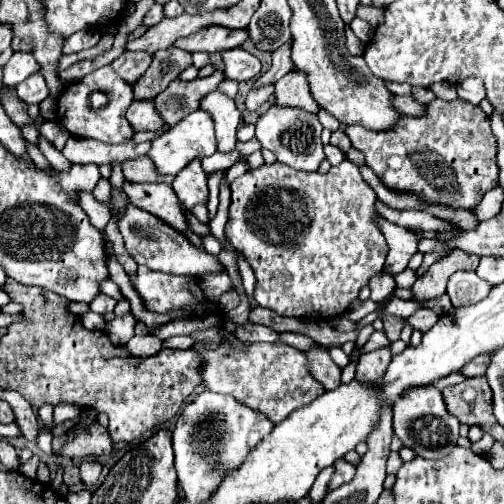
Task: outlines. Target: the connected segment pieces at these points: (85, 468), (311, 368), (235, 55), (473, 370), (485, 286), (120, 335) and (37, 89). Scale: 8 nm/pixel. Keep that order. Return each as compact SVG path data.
M82 462L80 464L80 478L86 486L94 486L98 476L100 476L100 470L102 470L102 464L100 462Z
M312 344L312 348L304 354L308 358L308 372L314 380L318 380L326 390L340 386L340 368L332 362L328 350Z
M232 48L232 50L224 50L222 52L222 60L224 60L224 74L230 80L236 82L244 82L244 80L252 80L260 74L260 60L256 56L252 56L250 52L242 50L242 48Z
M476 356L476 358L470 360L468 364L464 364L464 368L460 368L460 374L464 374L466 378L482 376L486 366L488 366L488 356Z
M458 270L448 278L446 294L450 296L450 302L454 308L462 308L468 304L476 304L484 300L490 292L490 284L476 276L476 272Z
M128 312L128 314L124 314L120 318L114 318L112 322L108 322L104 332L108 332L108 338L114 344L126 344L126 340L130 340L134 336L136 322L138 320L132 316L132 312Z
M36 74L36 76L30 76L28 80L20 82L16 86L16 92L18 92L18 98L26 104L40 104L48 96L48 86L44 82L44 76Z

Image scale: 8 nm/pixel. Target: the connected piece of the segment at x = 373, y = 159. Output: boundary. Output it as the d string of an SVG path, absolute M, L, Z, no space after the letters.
M434 98L426 104L424 116L406 116L402 114L390 130L376 132L368 130L360 124L352 124L346 128L346 136L352 146L364 154L366 166L374 170L374 174L382 180L388 190L394 192L414 192L420 200L430 204L440 204L448 208L474 210L482 196L498 186L498 164L496 164L496 136L490 128L490 118L482 112L480 106L474 106L464 100L440 100Z

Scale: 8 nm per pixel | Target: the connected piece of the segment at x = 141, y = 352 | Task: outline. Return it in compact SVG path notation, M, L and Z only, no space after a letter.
M146 334L146 336L134 336L126 346L138 358L148 358L148 356L158 354L164 348L164 340L152 336L152 334Z

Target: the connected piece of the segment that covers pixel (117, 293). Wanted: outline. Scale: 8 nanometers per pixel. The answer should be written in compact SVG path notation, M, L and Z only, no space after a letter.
M110 278L100 284L100 291L116 299L117 301L125 299L118 285L115 284Z

